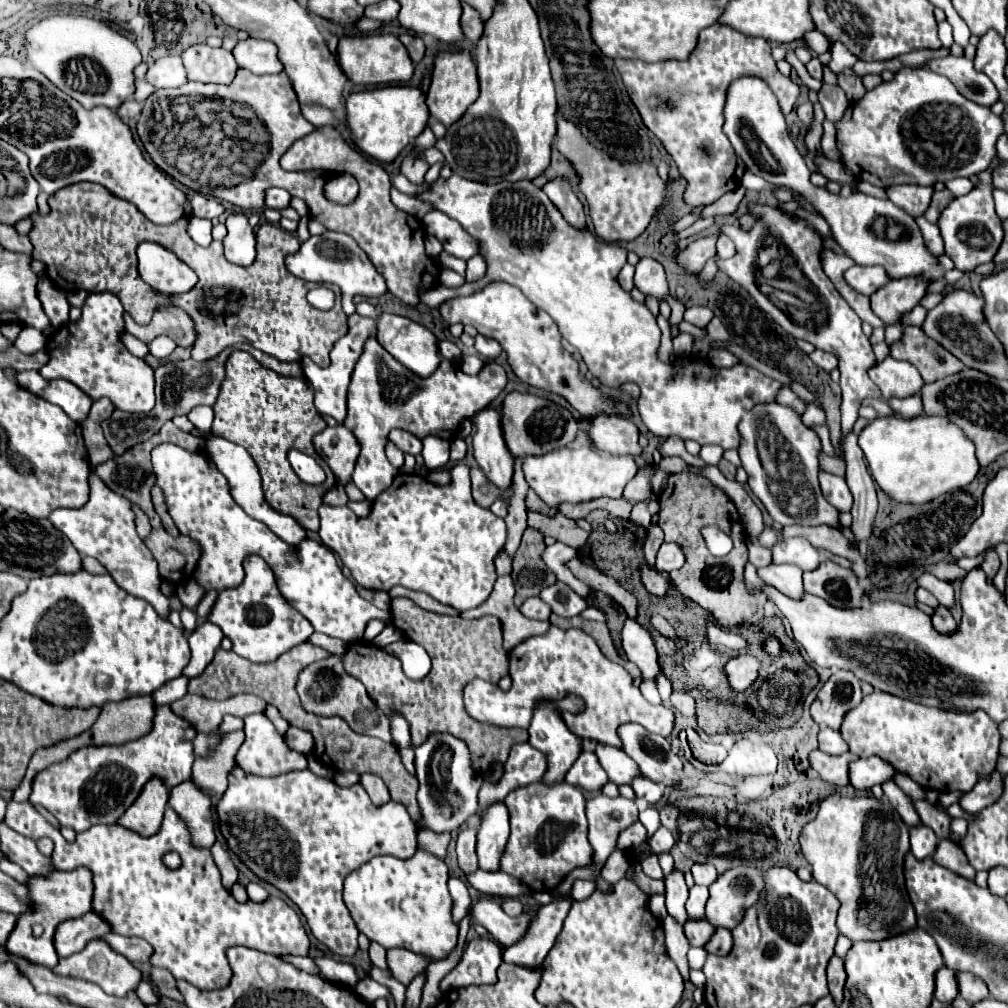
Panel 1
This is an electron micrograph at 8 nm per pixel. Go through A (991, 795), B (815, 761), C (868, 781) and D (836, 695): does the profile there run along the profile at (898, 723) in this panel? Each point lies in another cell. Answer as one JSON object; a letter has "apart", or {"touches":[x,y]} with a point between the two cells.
{"A":{"touches":[978,782]},"B":{"touches":[853,754]},"C":{"touches":[881,759]},"D":{"touches":[848,711]}}

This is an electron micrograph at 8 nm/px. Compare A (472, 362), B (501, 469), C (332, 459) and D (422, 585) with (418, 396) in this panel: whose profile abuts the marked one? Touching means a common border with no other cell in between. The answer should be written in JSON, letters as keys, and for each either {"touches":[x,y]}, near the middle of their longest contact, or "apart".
{"A":{"touches":[467,373]},"B":{"touches":[479,411]},"C":{"touches":[359,445]},"D":{"touches":[387,488]}}

